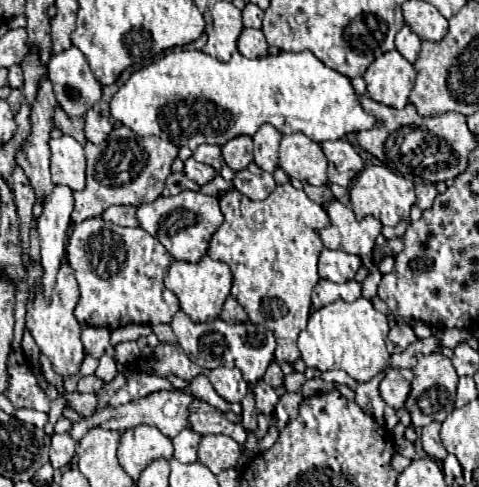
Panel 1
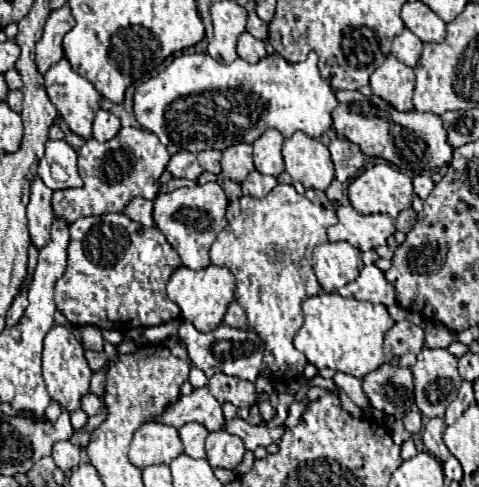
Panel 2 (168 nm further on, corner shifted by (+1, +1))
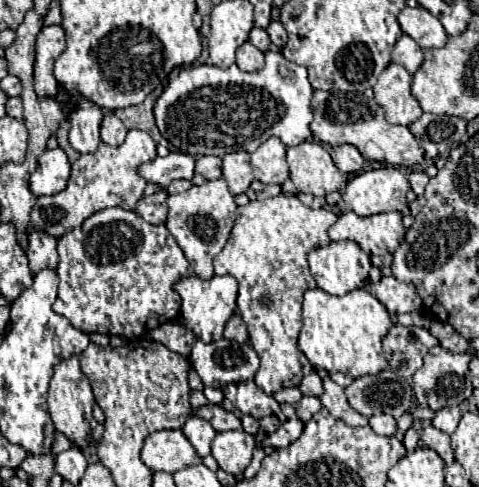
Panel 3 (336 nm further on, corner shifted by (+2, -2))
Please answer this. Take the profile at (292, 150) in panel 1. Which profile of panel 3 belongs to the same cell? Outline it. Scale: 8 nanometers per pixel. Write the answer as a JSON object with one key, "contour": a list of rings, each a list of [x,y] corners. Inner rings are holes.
{"contour":[[[303,141],[301,145],[289,147],[287,163],[291,181],[301,193],[327,195],[331,191],[339,191],[345,181],[327,149],[315,141]]]}

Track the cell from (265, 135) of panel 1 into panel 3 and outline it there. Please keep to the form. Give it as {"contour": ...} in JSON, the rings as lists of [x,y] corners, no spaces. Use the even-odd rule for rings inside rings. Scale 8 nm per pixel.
{"contour":[[[271,137],[257,151],[253,151],[251,167],[257,181],[281,185],[289,177],[289,167],[285,161],[285,145],[281,143],[281,139]]]}

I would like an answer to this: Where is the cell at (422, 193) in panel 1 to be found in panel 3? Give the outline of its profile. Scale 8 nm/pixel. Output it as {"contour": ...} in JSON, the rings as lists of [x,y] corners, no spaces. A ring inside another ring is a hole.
{"contour":[[[415,171],[409,175],[409,183],[411,183],[411,189],[415,191],[415,195],[423,195],[425,185],[429,183],[429,177],[423,171]]]}

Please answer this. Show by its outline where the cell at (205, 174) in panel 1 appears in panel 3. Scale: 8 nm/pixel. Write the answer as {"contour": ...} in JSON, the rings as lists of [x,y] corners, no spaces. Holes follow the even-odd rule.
{"contour":[[[169,153],[167,157],[155,157],[153,161],[143,163],[139,173],[149,183],[157,183],[165,189],[175,179],[191,181],[195,173],[195,159],[187,153]]]}

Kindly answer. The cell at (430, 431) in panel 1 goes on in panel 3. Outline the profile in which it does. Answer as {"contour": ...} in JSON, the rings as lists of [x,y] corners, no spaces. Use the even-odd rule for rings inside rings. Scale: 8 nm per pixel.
{"contour":[[[433,425],[423,427],[423,431],[421,431],[421,443],[423,443],[425,447],[437,451],[439,457],[441,457],[447,465],[451,465],[451,463],[455,461],[455,459],[453,459],[451,445],[449,445],[449,435],[443,433],[443,431],[439,431],[439,429],[435,429]]]}

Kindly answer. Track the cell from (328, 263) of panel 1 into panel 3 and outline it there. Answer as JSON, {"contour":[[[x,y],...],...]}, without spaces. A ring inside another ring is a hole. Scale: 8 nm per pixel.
{"contour":[[[353,241],[329,243],[309,253],[311,275],[317,287],[329,295],[345,295],[363,287],[369,275],[369,257]]]}

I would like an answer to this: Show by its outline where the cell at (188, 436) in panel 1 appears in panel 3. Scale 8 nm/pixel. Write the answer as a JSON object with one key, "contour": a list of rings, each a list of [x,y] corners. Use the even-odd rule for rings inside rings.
{"contour":[[[191,415],[187,421],[185,421],[185,425],[183,425],[183,435],[191,441],[191,445],[195,447],[195,451],[197,451],[197,455],[201,457],[201,459],[205,459],[209,453],[211,453],[211,441],[213,441],[213,437],[217,435],[215,431],[213,431],[213,427],[207,423],[207,421],[203,421],[203,419],[199,419],[199,417],[195,417],[195,415]]]}

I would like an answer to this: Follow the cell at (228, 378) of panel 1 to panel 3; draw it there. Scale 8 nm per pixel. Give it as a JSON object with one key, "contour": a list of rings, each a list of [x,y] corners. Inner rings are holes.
{"contour":[[[255,381],[225,385],[225,389],[221,391],[225,399],[229,399],[241,413],[251,415],[255,419],[279,413],[279,403],[271,395],[265,395],[265,391],[259,389]]]}

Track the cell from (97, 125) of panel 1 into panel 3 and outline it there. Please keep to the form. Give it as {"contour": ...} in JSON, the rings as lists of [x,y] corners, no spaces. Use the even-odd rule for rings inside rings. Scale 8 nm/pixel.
{"contour":[[[105,113],[103,123],[101,123],[101,139],[107,145],[115,147],[125,141],[125,135],[127,135],[127,127],[113,113]]]}

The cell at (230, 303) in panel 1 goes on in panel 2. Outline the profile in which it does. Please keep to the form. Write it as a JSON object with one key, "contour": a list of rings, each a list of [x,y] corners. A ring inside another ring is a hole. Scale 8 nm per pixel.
{"contour":[[[232,302],[232,304],[228,306],[228,312],[226,312],[226,316],[224,316],[222,322],[224,322],[226,326],[230,326],[230,328],[238,328],[238,330],[246,330],[246,328],[248,328],[246,312],[238,306],[238,302]]]}

